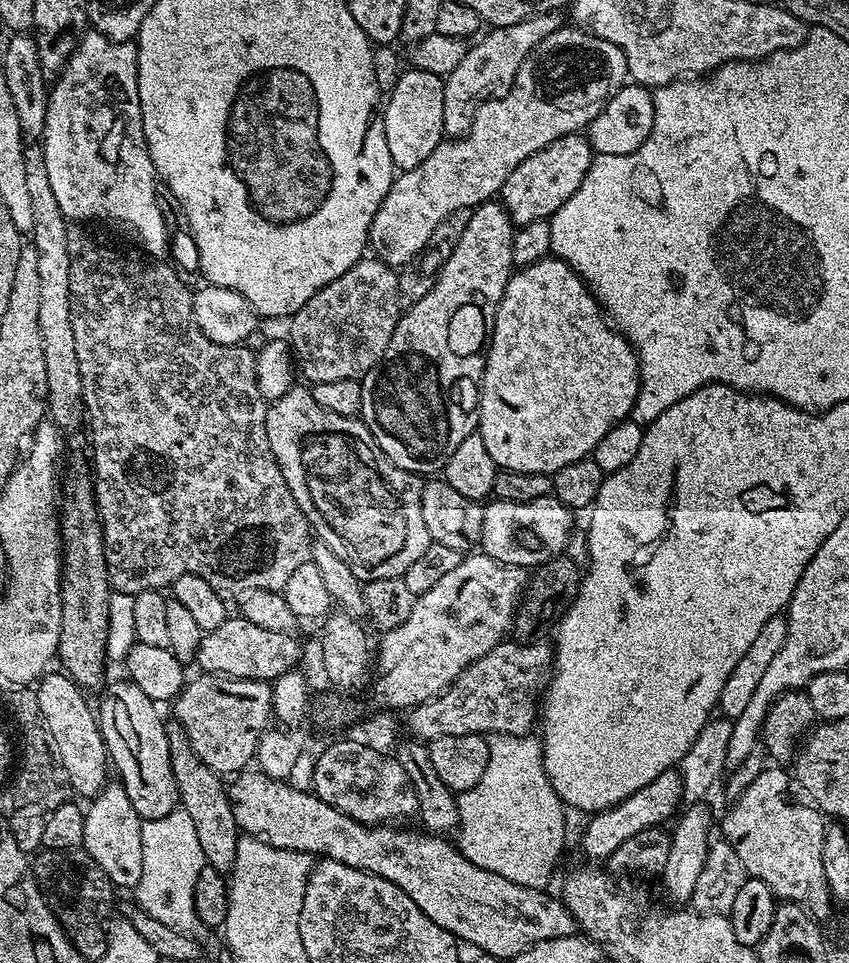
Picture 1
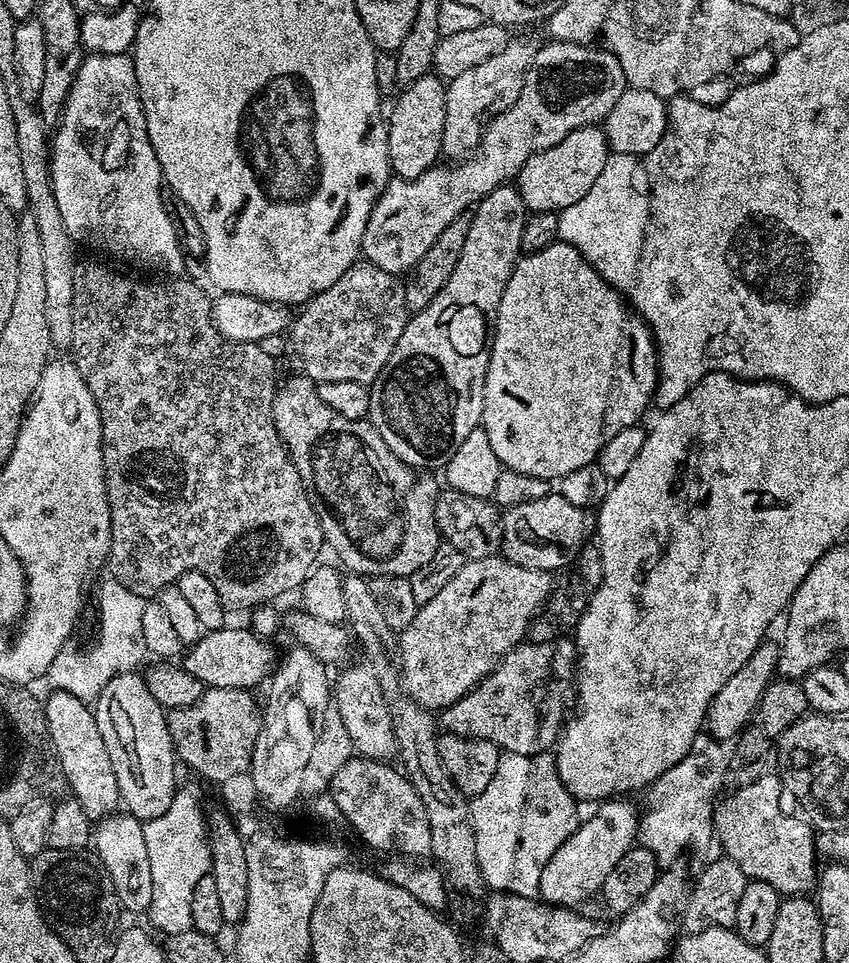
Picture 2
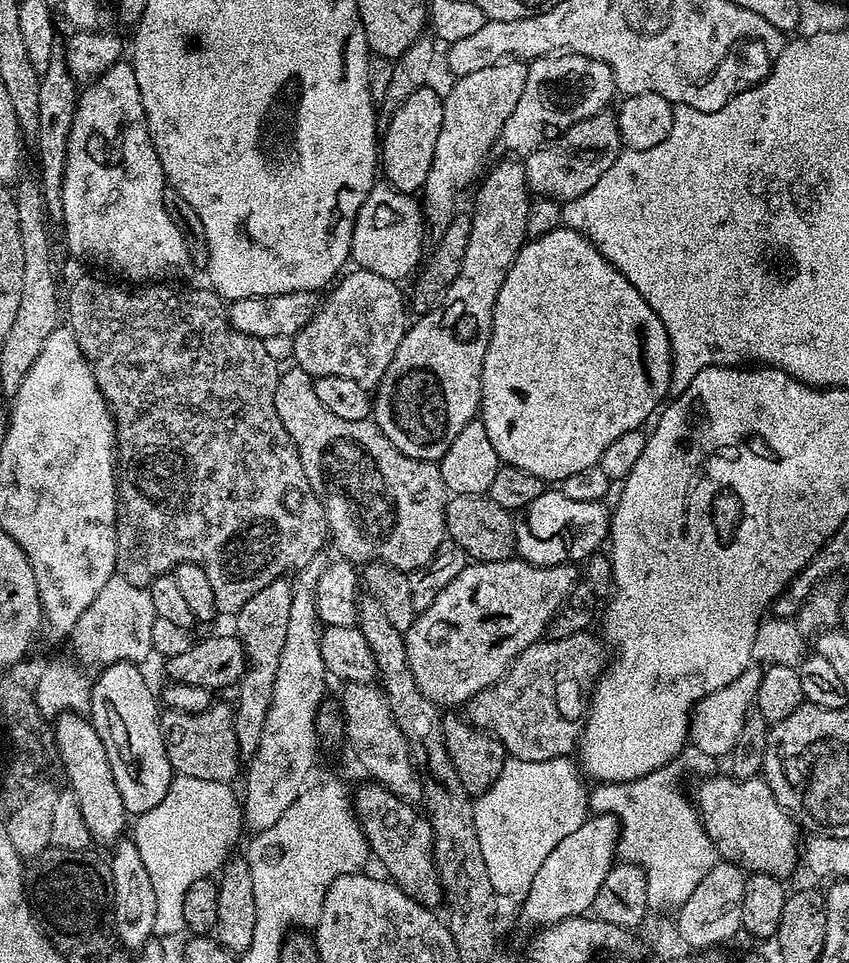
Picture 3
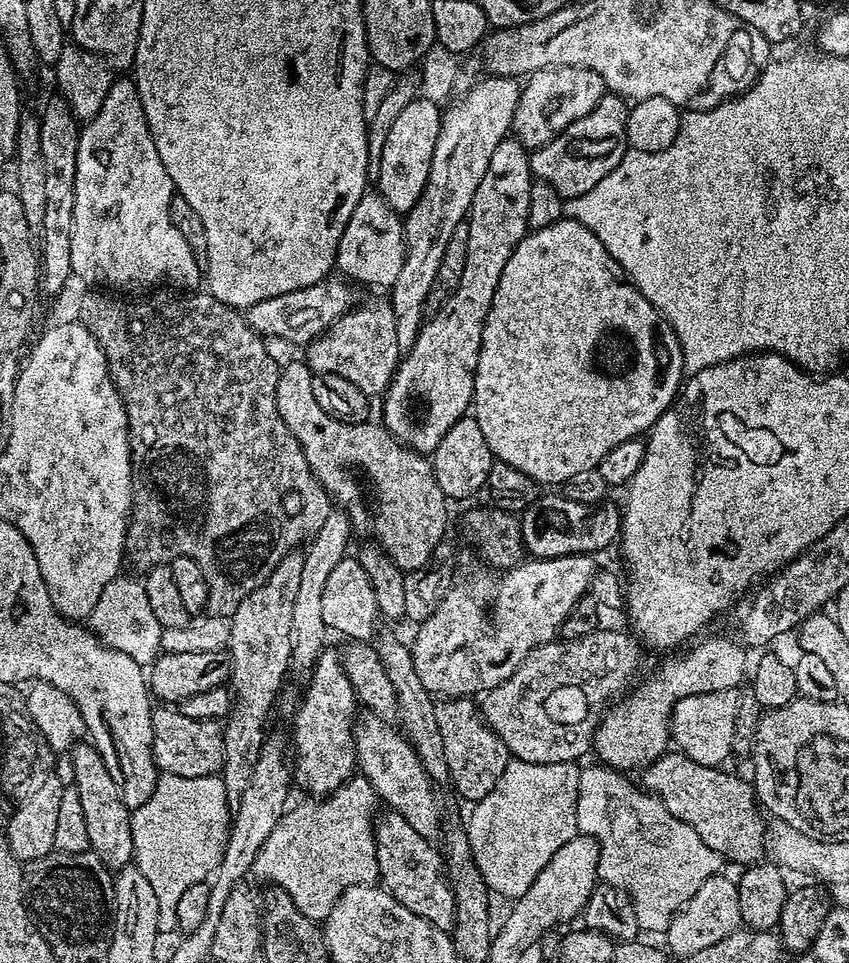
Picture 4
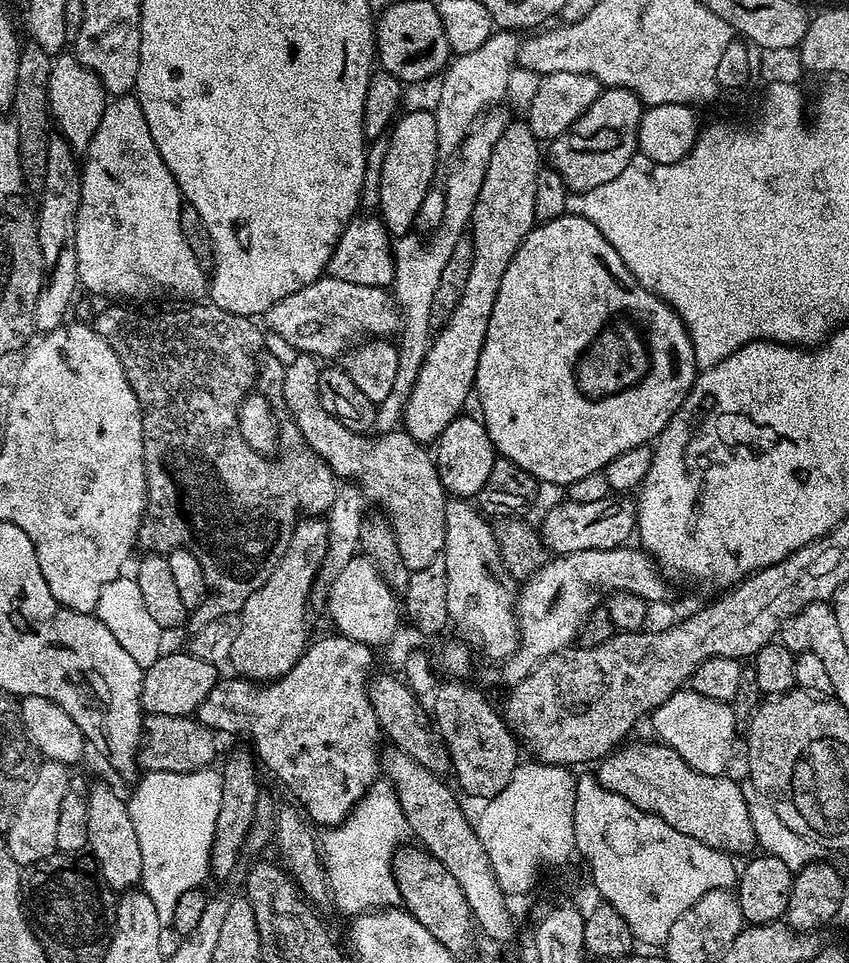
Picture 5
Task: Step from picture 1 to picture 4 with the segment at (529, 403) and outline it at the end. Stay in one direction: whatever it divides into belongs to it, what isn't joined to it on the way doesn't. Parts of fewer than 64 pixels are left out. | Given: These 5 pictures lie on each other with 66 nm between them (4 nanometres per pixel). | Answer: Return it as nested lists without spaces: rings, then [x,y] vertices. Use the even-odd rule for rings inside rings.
[[[565,218],[550,226],[531,229],[522,238],[522,242],[518,242],[514,254],[510,254],[510,262],[506,262],[506,267],[502,269],[502,278],[498,278],[498,290],[494,290],[494,302],[482,330],[482,346],[474,378],[471,407],[478,426],[482,426],[486,446],[490,446],[496,460],[522,470],[522,474],[530,474],[537,485],[559,486],[566,482],[566,478],[571,478],[581,470],[596,468],[602,458],[606,458],[606,454],[610,454],[610,450],[618,446],[618,442],[626,442],[635,436],[643,437],[656,425],[660,415],[672,405],[685,376],[682,346],[666,318],[662,318],[662,314],[654,310],[650,302],[646,302],[644,295],[632,285],[632,281],[622,270],[622,266],[618,266],[618,262],[610,258],[606,246],[602,246],[602,242],[598,242],[598,238],[594,238],[594,234],[586,230],[586,226]]]

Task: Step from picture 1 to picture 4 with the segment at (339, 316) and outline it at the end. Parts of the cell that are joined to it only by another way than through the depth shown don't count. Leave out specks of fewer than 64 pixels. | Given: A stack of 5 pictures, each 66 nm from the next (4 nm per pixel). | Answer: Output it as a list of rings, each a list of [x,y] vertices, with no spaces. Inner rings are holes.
[[[384,299],[353,307],[327,332],[307,345],[305,352],[305,363],[313,373],[339,374],[370,398],[383,395],[402,359],[391,303]]]

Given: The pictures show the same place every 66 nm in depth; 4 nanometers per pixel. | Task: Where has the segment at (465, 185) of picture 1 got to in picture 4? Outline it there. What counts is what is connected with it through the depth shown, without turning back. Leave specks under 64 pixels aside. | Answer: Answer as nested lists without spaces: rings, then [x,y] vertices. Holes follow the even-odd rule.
[[[543,68],[540,72],[534,72],[523,81],[520,89],[518,110],[512,123],[515,139],[529,150],[540,148],[566,130],[566,126],[590,114],[605,94],[602,78],[598,78],[598,74],[589,68]],[[365,191],[364,197],[354,206],[346,230],[342,230],[342,242],[338,242],[335,267],[339,275],[360,284],[373,284],[376,288],[391,289],[398,278],[404,261],[404,221],[393,212],[379,191]]]

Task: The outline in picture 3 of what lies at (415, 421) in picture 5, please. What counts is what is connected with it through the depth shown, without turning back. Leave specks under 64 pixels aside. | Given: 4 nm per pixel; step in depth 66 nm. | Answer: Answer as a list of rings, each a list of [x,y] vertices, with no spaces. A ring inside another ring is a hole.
[[[516,158],[504,159],[508,160],[498,161],[496,168],[490,169],[488,173],[486,173],[487,171],[483,173],[483,176],[485,175],[484,181],[482,181],[483,176],[479,181],[479,184],[481,184],[480,189],[476,192],[476,201],[473,202],[472,208],[470,207],[470,215],[472,217],[470,242],[466,242],[466,258],[462,258],[462,266],[458,270],[458,276],[454,278],[452,285],[440,297],[440,302],[436,307],[423,313],[419,318],[416,318],[416,321],[413,319],[407,325],[407,332],[393,356],[393,361],[387,367],[380,383],[374,388],[371,419],[375,420],[376,425],[382,430],[382,434],[386,434],[386,438],[390,438],[390,442],[394,442],[394,446],[398,446],[398,450],[402,450],[402,454],[406,454],[410,458],[439,462],[446,454],[446,450],[450,450],[450,442],[454,442],[454,438],[458,438],[459,432],[462,431],[462,426],[466,426],[466,422],[477,419],[480,410],[480,375],[482,374],[482,366],[486,358],[488,339],[492,333],[492,307],[498,298],[498,290],[502,290],[502,282],[506,278],[506,274],[510,270],[510,266],[514,262],[518,250],[526,243],[526,214],[528,213],[528,205],[530,203],[530,193],[523,163]]]

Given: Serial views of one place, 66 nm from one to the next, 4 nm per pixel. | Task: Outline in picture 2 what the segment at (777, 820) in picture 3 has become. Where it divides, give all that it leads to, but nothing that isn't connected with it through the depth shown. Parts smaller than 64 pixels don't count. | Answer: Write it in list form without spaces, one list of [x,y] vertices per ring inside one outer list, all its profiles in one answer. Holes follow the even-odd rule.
[[[776,774],[762,775],[749,785],[729,791],[729,796],[713,807],[710,828],[714,836],[716,832],[721,846],[724,847],[723,855],[734,861],[749,880],[761,880],[774,886],[774,890],[784,896],[794,896],[807,893],[815,885],[818,879],[818,853],[811,826],[796,816],[787,816],[780,812],[780,792],[782,796],[782,781]]]

